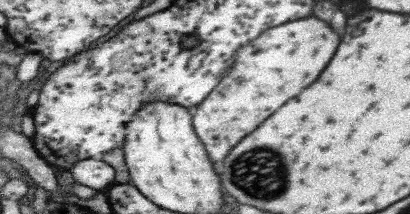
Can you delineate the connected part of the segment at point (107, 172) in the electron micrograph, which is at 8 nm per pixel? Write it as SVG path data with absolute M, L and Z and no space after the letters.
M87 159L83 163L75 163L75 167L69 169L73 179L89 189L101 189L107 185L113 185L115 181L115 165L109 165L105 161Z

